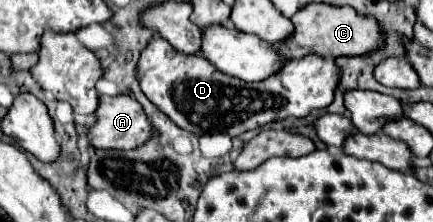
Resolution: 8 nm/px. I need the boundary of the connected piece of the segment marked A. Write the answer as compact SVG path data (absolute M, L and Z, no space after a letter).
M129 94L101 96L99 108L97 108L97 124L89 130L89 140L95 148L105 148L105 150L139 148L151 136L153 136L153 124L149 122L141 104L133 96L129 96Z

